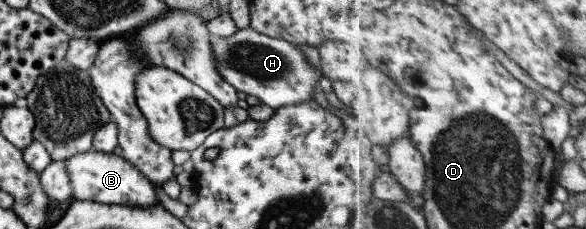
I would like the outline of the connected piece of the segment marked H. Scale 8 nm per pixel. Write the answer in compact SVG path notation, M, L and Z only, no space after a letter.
M249 27L238 29L228 37L210 40L218 74L237 92L253 96L272 109L286 104L302 104L306 100L319 100L320 72L309 66L301 49L289 41L255 32Z

